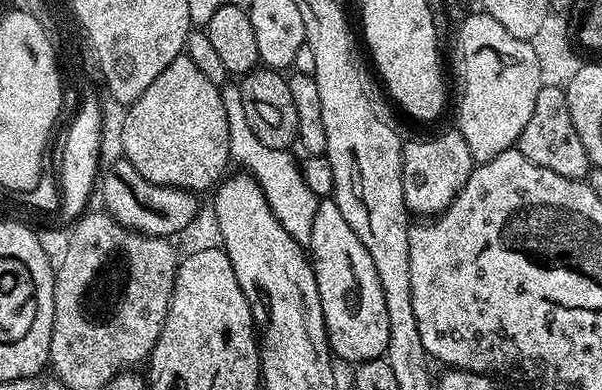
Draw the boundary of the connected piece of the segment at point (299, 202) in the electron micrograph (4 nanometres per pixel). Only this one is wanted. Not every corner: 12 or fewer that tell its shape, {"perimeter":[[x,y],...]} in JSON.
{"perimeter":[[220,86],[229,156],[259,183],[291,239],[311,239],[318,197],[289,149],[268,149]]}

